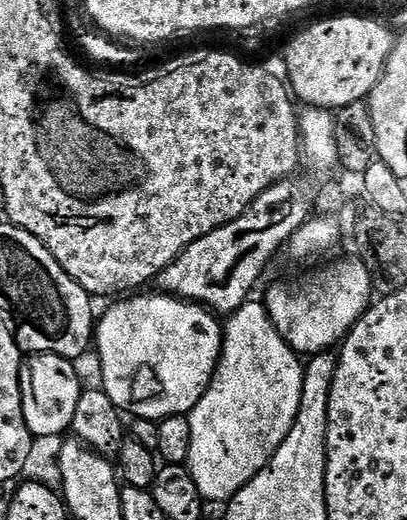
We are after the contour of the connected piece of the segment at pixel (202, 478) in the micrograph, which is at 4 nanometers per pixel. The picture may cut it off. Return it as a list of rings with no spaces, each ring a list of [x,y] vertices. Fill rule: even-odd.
[[[251,299],[245,301],[235,313],[231,313],[225,318],[224,328],[222,330],[222,354],[218,360],[216,371],[212,375],[212,383],[208,387],[208,391],[204,391],[200,403],[196,403],[194,410],[188,414],[190,426],[192,427],[192,447],[188,447],[188,459],[186,460],[185,466],[190,470],[192,479],[196,479],[196,487],[200,490],[203,502],[222,501],[221,503],[229,503],[233,501],[234,496],[273,459],[276,455],[276,451],[280,447],[280,443],[284,443],[284,439],[288,439],[288,431],[292,431],[294,420],[300,411],[302,394],[307,392],[308,389],[306,377],[302,374],[302,361],[303,358],[295,353],[292,346],[283,339],[280,335],[280,331],[276,331],[276,327],[268,315],[265,304],[263,304],[261,300]]]

